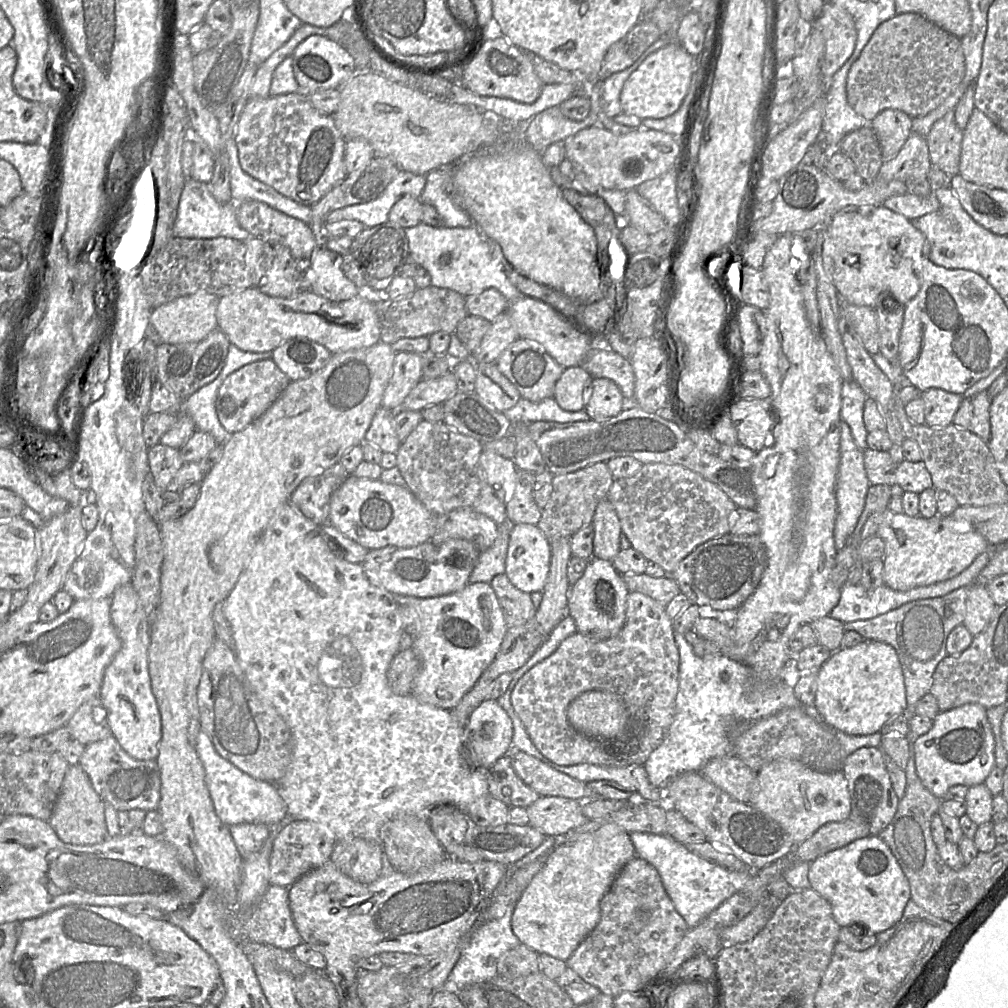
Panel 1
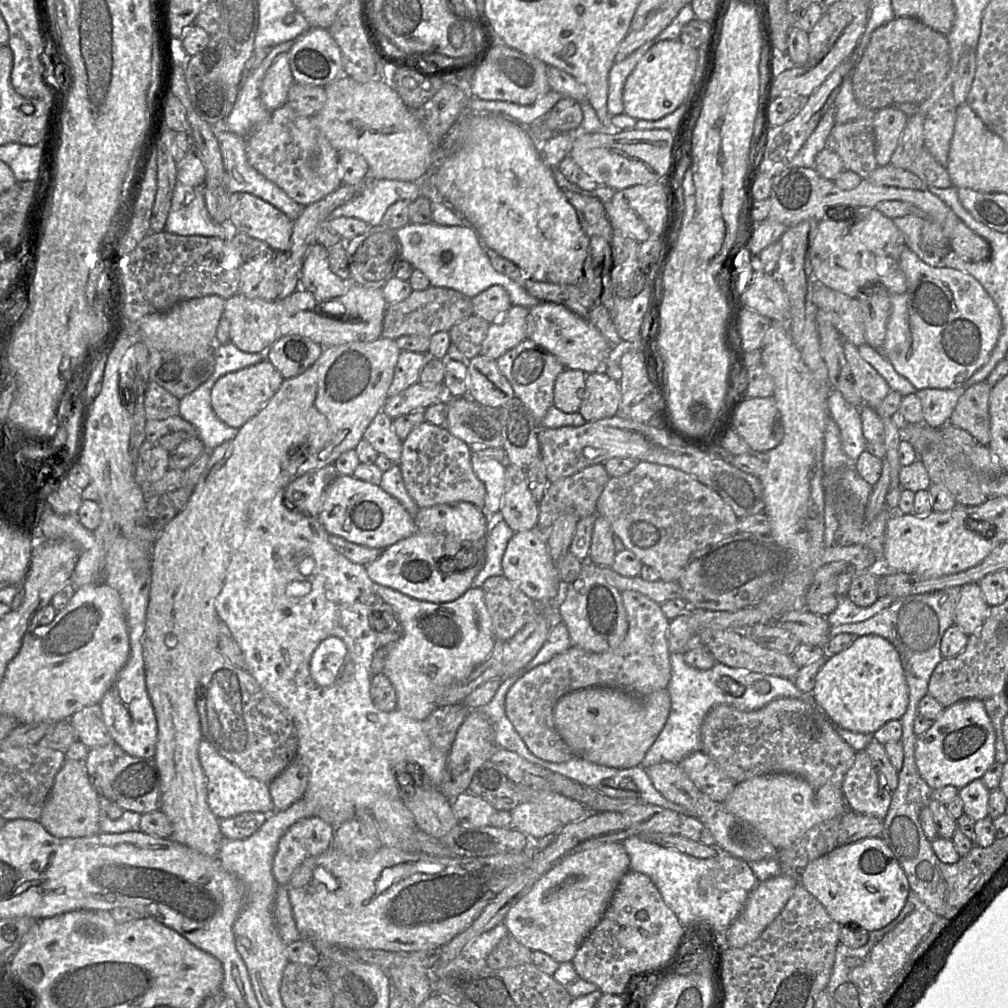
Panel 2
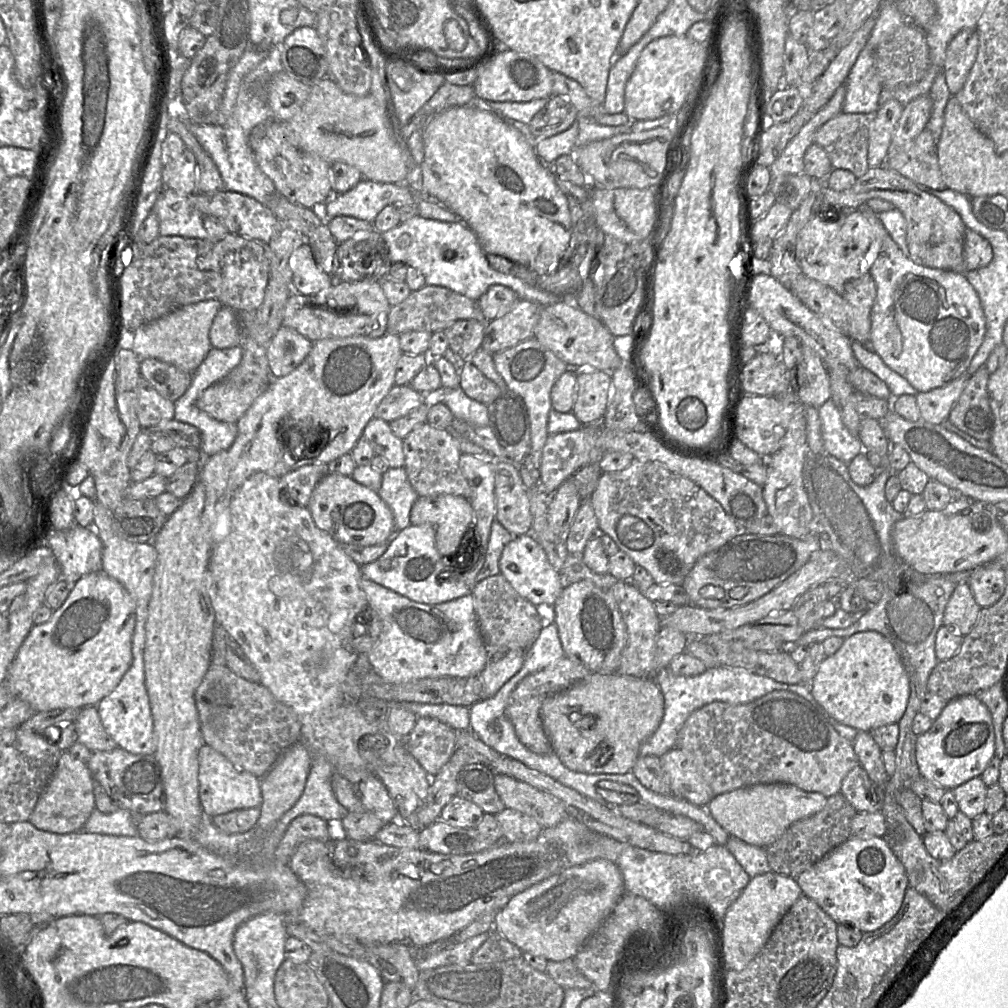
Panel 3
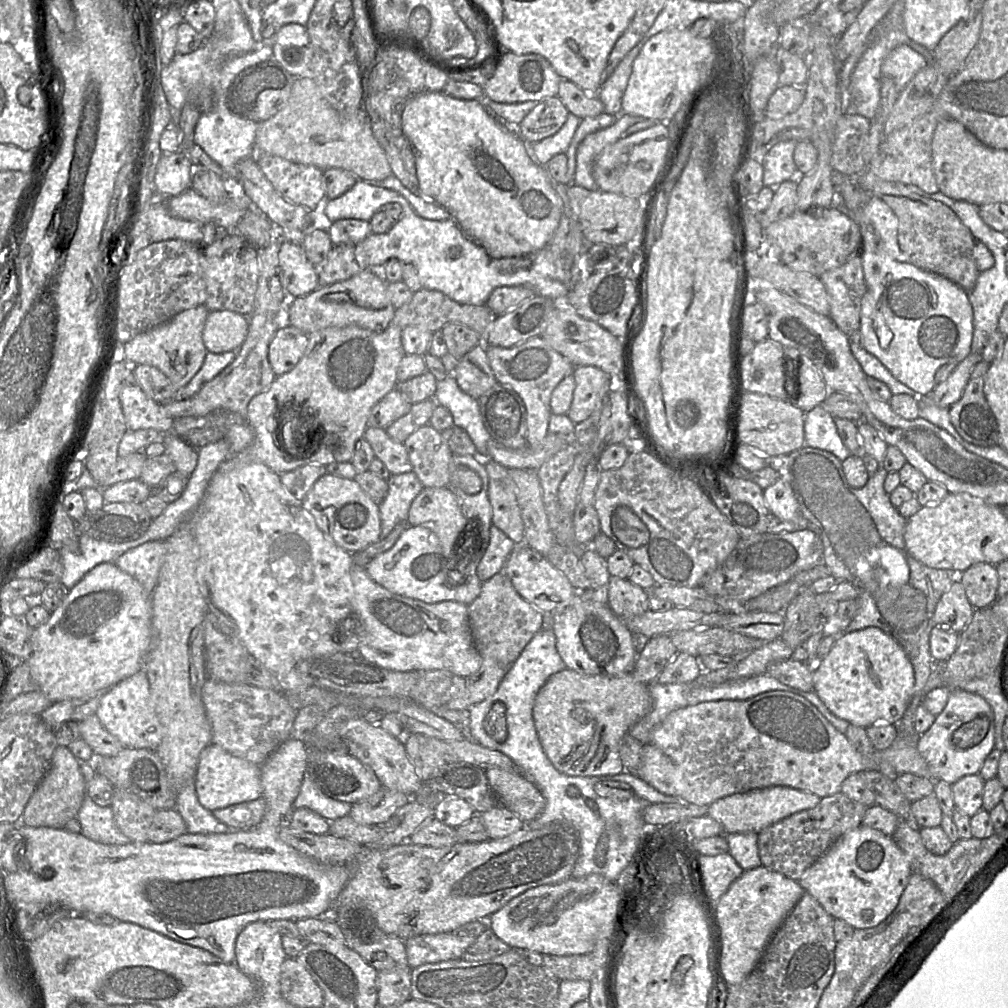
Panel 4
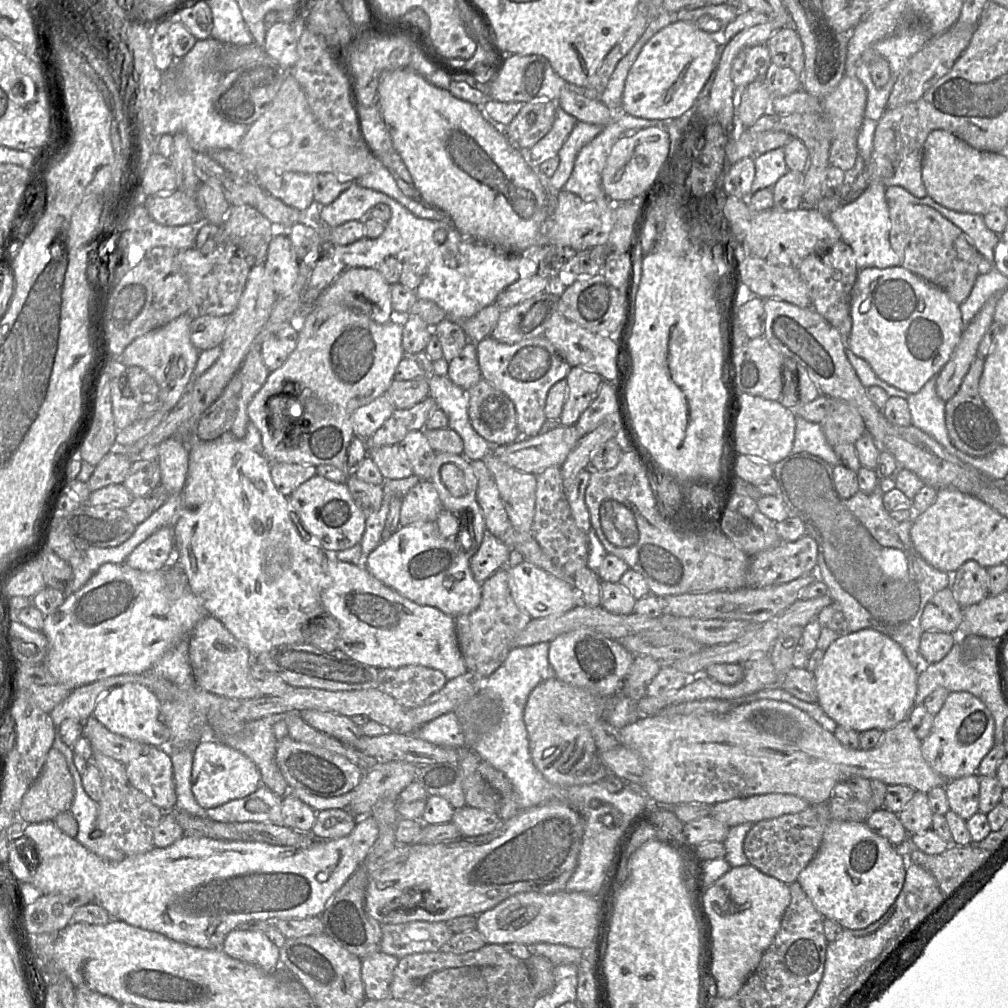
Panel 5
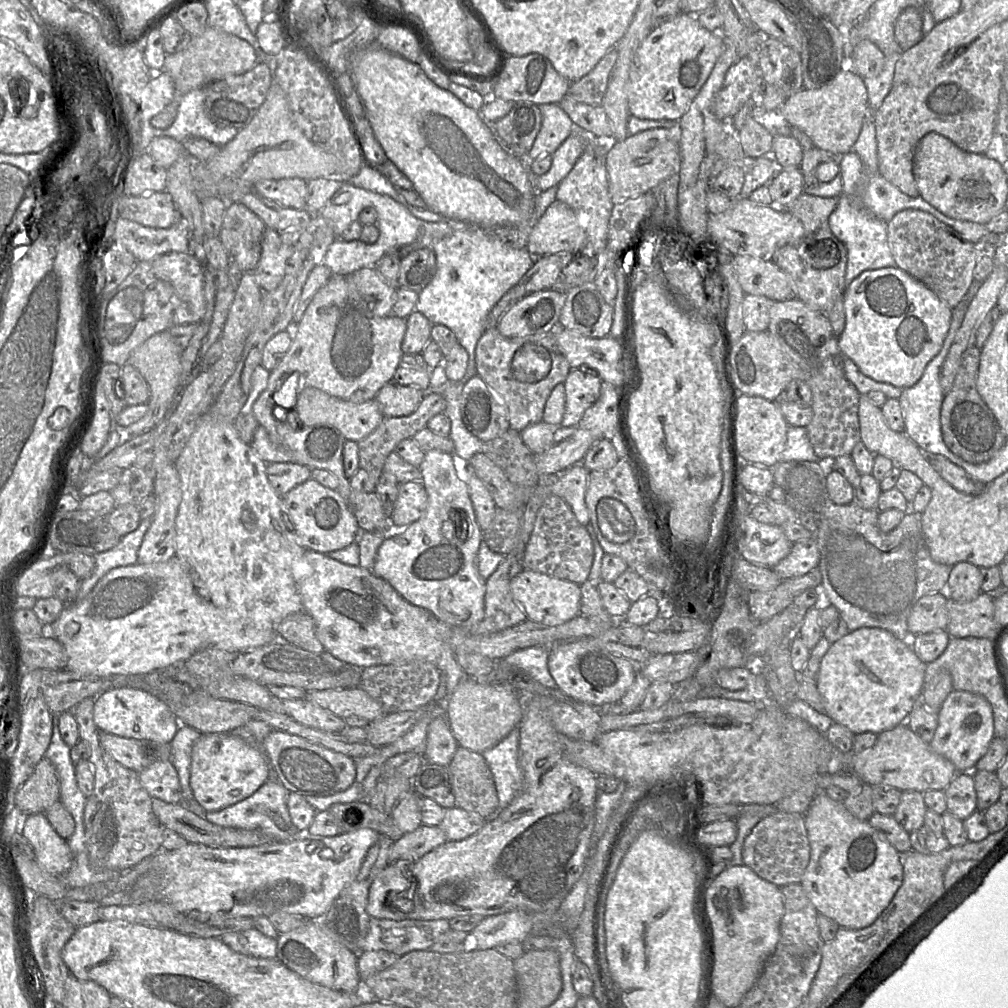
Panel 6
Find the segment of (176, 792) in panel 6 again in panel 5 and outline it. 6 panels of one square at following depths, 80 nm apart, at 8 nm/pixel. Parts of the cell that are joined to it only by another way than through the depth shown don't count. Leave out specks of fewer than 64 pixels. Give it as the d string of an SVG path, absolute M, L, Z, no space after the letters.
M146 745L144 753L125 765L130 783L161 810L176 808L173 765L169 751Z

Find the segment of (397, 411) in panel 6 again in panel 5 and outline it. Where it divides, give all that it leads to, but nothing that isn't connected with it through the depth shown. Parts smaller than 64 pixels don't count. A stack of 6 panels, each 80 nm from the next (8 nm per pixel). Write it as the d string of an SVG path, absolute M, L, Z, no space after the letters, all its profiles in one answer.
M428 378L394 380L384 395L396 410L410 409L430 395Z

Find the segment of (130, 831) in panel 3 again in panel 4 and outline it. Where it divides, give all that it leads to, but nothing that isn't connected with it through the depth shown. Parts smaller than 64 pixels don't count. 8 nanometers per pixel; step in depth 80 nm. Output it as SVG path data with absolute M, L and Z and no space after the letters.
M87 793L76 819L81 826L80 833L95 842L114 845L130 842L117 827L111 807L97 805Z

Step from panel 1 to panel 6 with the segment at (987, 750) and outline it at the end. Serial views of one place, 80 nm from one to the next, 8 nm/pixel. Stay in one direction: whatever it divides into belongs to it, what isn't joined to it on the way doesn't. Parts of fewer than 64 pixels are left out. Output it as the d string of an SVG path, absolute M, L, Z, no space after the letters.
M952 690L937 712L938 725L930 747L950 760L959 772L971 772L994 738L994 719L990 703L981 695Z

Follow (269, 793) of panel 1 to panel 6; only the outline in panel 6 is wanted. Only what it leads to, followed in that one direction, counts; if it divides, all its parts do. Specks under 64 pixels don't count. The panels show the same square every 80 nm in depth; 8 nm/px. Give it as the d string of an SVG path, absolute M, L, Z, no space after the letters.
M201 734L191 754L190 786L194 799L206 812L238 803L255 793L269 778L271 766L260 746L231 734Z

